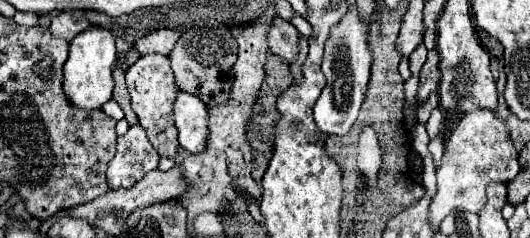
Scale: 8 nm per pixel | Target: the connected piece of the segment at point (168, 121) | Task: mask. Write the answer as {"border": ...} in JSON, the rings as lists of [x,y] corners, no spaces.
{"border":[[[145,54],[127,70],[127,88],[131,94],[131,106],[139,118],[139,124],[145,128],[147,138],[159,156],[175,158],[177,148],[177,128],[173,120],[173,100],[177,96],[177,86],[173,78],[173,70],[169,66],[169,58],[161,54]]]}

